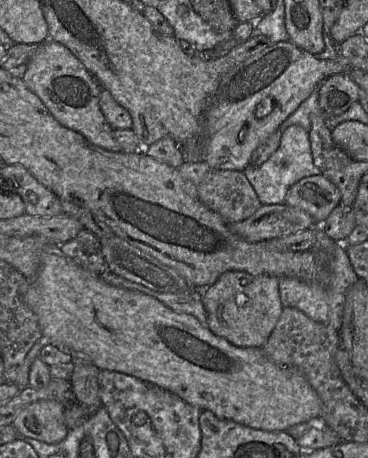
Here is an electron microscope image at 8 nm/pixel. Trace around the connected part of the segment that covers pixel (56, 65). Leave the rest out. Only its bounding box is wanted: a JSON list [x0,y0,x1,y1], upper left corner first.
[22,39,121,152]

